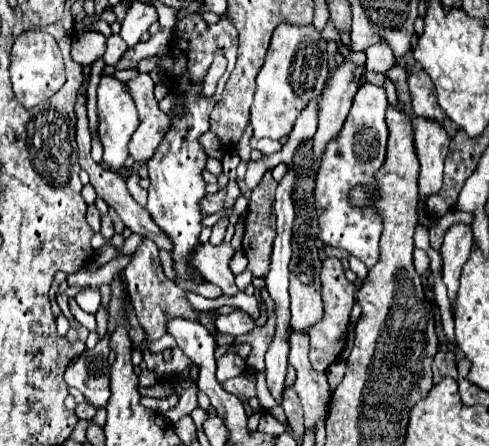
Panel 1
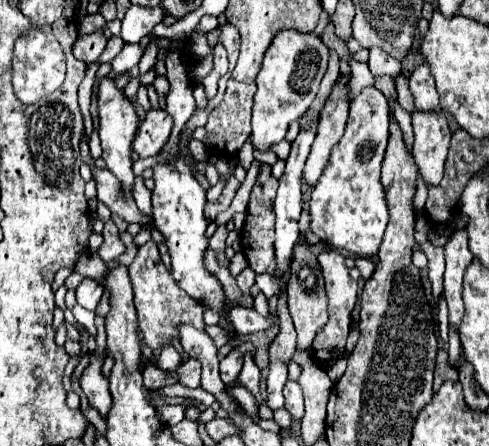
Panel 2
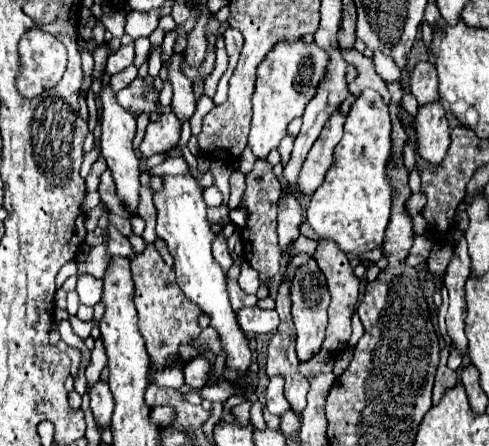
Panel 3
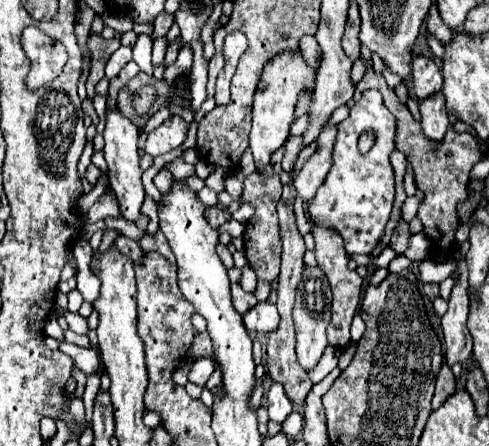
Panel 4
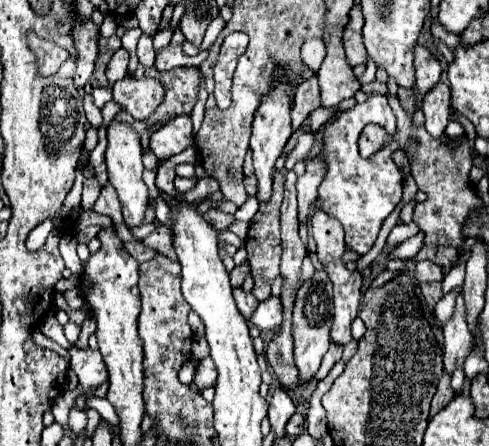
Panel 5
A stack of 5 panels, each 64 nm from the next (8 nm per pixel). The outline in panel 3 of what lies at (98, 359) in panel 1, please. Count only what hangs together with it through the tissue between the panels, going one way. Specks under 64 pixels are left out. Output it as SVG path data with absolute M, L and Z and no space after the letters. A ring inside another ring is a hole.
M98 382L96 386L92 386L92 390L90 390L90 408L92 408L94 420L98 424L98 430L108 428L110 420L112 420L112 410L114 410L114 400L112 400L108 384Z

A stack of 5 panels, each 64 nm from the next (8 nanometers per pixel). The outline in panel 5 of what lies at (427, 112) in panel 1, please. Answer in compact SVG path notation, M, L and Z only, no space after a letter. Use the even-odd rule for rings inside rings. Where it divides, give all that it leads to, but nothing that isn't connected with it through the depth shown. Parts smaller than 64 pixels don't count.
M416 46L414 50L414 66L416 66L416 88L420 94L426 94L442 76L440 62L432 56L432 52L426 46Z

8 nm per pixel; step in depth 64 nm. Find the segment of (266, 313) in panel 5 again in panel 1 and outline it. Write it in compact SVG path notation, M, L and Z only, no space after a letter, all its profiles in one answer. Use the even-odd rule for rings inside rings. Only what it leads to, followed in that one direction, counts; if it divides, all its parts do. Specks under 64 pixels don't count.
M234 310L234 312L226 314L226 316L220 316L216 320L216 328L220 332L224 332L224 334L240 336L240 334L248 334L250 330L254 330L256 328L256 320L250 314L242 312L242 310Z

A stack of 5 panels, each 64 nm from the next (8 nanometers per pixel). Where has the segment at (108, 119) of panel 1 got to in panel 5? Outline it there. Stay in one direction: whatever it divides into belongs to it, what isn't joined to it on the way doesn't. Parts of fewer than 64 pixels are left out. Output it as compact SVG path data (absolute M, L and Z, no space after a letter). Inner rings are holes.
M110 124L108 126L108 150L106 150L106 164L108 164L108 178L112 186L118 192L120 204L122 204L122 214L124 222L128 228L140 226L144 220L144 212L148 206L148 188L142 180L144 164L142 164L142 146L140 146L140 136L128 128L126 124Z

